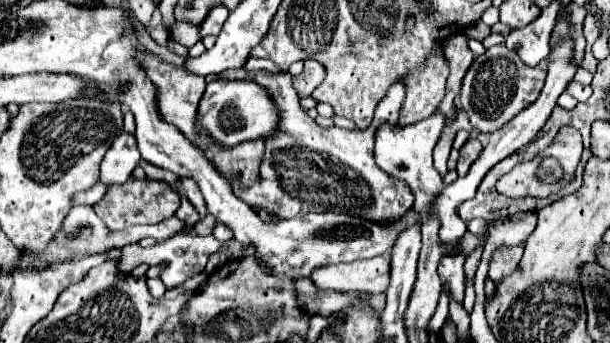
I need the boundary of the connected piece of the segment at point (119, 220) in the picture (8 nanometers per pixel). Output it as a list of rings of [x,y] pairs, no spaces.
[[[130,178],[124,184],[110,186],[108,192],[104,194],[104,198],[94,204],[94,212],[98,214],[98,218],[110,230],[122,230],[122,228],[128,228],[128,226],[158,224],[162,220],[168,220],[178,210],[178,204],[180,204],[180,196],[168,184],[154,182],[154,180],[136,180],[136,178]]]

